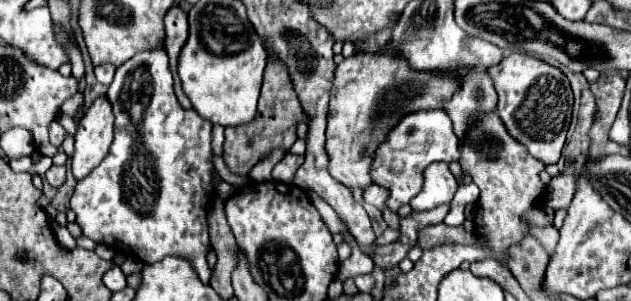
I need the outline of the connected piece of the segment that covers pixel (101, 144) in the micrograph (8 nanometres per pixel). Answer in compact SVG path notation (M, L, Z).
M99 96L79 120L73 152L73 174L77 180L85 178L109 152L113 120L113 108L109 108L105 96Z

